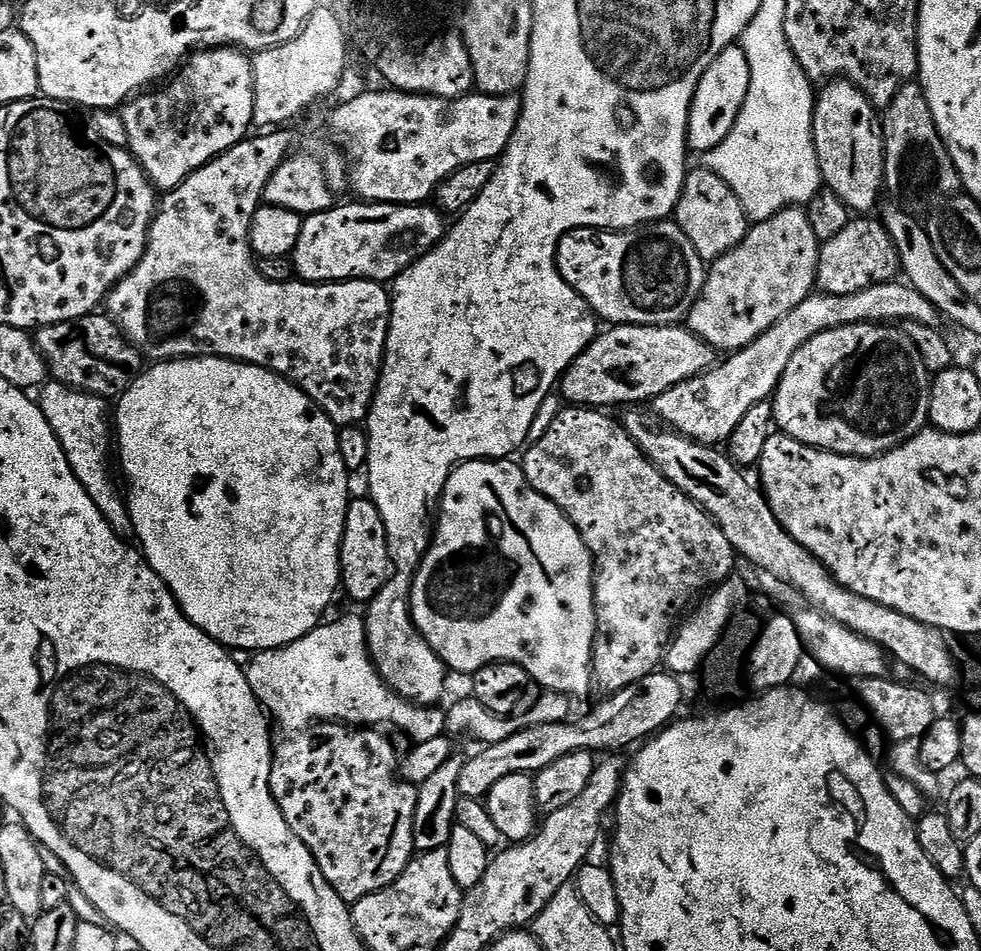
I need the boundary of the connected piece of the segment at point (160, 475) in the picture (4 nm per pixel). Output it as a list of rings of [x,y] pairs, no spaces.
[[[189,356],[187,360],[161,360],[153,363],[151,366],[145,367],[144,371],[136,377],[136,381],[118,397],[115,404],[114,436],[118,441],[118,448],[120,444],[120,464],[124,467],[125,478],[128,479],[126,503],[128,505],[128,513],[132,519],[132,530],[135,539],[140,539],[140,544],[138,543],[139,551],[142,553],[144,559],[147,560],[149,566],[156,571],[158,578],[162,578],[165,586],[172,591],[172,597],[175,598],[177,606],[184,613],[184,617],[194,626],[198,626],[198,630],[202,630],[210,638],[214,638],[219,644],[224,645],[225,648],[229,650],[241,648],[242,651],[248,652],[247,654],[255,654],[269,651],[271,648],[284,647],[288,643],[292,643],[296,639],[310,634],[312,630],[318,627],[325,619],[326,615],[324,615],[324,611],[331,606],[332,599],[336,596],[336,588],[338,592],[338,589],[341,587],[340,543],[344,537],[344,523],[346,522],[346,514],[348,513],[350,503],[350,495],[348,496],[348,479],[350,479],[350,473],[346,462],[342,462],[342,454],[338,450],[338,438],[340,437],[338,425],[299,386],[292,383],[291,380],[287,380],[284,376],[279,376],[277,372],[272,372],[268,368],[254,366],[253,364],[244,364],[240,360],[227,360],[221,356]]]

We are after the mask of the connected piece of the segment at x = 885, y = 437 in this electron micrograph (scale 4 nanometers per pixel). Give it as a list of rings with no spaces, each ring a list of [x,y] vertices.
[[[887,323],[878,324],[851,324],[834,330],[826,330],[810,342],[806,342],[790,358],[790,366],[786,366],[786,374],[782,374],[780,385],[776,387],[774,399],[771,401],[774,424],[783,435],[794,438],[811,448],[822,448],[825,452],[837,452],[839,456],[878,456],[881,452],[889,452],[899,444],[905,444],[912,436],[924,431],[929,423],[928,411],[930,410],[930,390],[932,389],[932,376],[926,370],[926,362],[922,362],[922,354],[914,342],[899,327],[889,326]]]

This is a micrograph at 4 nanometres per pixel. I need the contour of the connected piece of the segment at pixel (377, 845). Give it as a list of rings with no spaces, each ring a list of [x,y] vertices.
[[[324,722],[313,732],[308,732],[305,736],[300,736],[297,740],[292,740],[284,748],[284,753],[277,755],[272,761],[272,777],[270,786],[272,796],[276,800],[276,805],[282,810],[282,818],[286,818],[286,826],[294,830],[294,834],[310,850],[310,854],[316,860],[317,866],[322,870],[326,882],[330,882],[332,889],[342,898],[344,903],[351,906],[357,904],[366,894],[374,894],[386,886],[390,886],[406,870],[406,866],[413,858],[414,849],[412,835],[414,834],[415,810],[419,802],[417,785],[405,783],[398,775],[398,755],[396,748],[383,736],[383,731],[372,726],[349,726],[344,722]]]

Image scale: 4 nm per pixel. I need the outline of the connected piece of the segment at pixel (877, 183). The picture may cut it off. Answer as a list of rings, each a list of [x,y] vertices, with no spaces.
[[[832,78],[821,88],[812,114],[812,133],[823,187],[838,194],[853,213],[871,213],[868,211],[879,202],[880,192],[885,191],[884,126],[878,109],[849,80]]]

